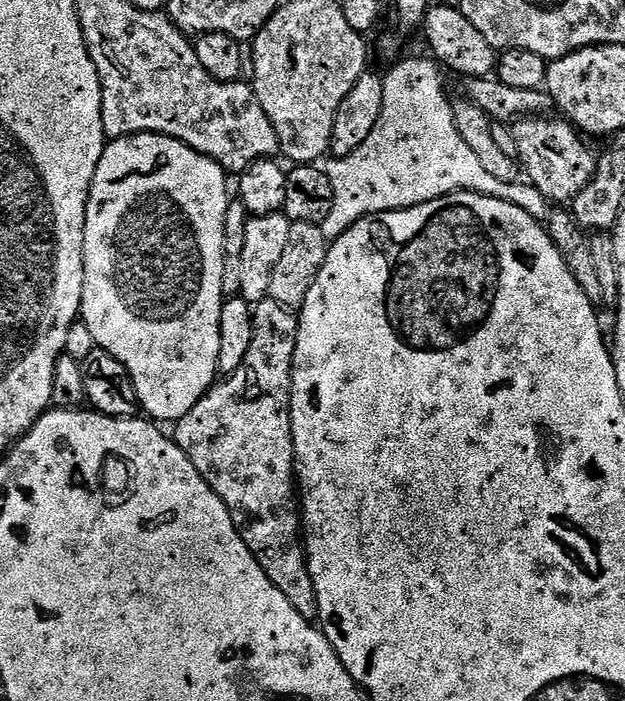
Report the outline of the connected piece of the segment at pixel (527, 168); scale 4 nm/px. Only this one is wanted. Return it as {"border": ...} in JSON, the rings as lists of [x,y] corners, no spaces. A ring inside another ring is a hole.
{"border":[[[548,114],[521,116],[511,125],[511,130],[515,157],[527,183],[533,184],[550,202],[564,206],[584,189],[586,182],[590,182],[597,157],[584,145],[585,137],[577,129],[563,118],[555,119],[551,120]]]}

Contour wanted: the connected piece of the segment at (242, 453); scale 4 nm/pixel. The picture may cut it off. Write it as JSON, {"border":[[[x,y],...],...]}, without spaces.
{"border":[[[266,299],[252,309],[254,338],[242,366],[233,376],[213,383],[208,393],[186,415],[175,421],[174,439],[190,458],[194,470],[222,498],[232,515],[234,526],[246,542],[246,546],[258,558],[266,578],[286,594],[290,606],[302,614],[302,618],[315,621],[318,617],[318,598],[308,569],[308,554],[304,550],[302,512],[298,507],[298,481],[296,479],[296,455],[292,437],[292,363],[294,346],[298,338],[300,321],[297,313],[283,308],[278,302]]]}

